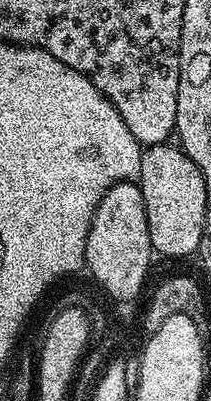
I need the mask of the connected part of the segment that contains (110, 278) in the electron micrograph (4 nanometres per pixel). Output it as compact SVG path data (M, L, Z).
M137 182L117 183L104 193L86 238L85 270L90 270L97 286L106 284L110 289L109 298L132 299L142 291L146 274L150 271L150 234L148 233L148 213L144 205L142 188Z

